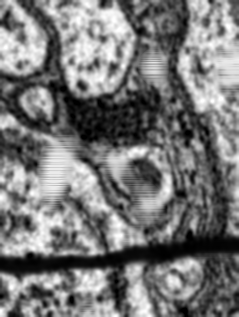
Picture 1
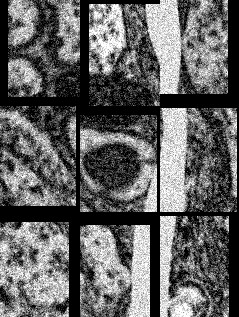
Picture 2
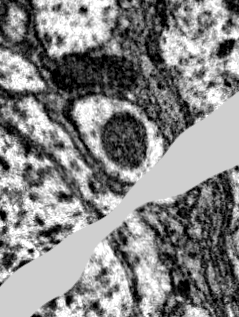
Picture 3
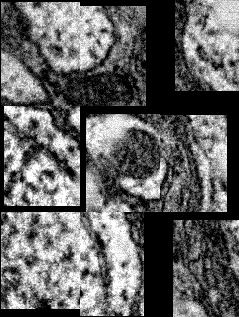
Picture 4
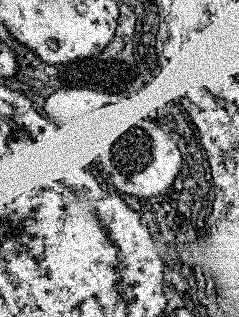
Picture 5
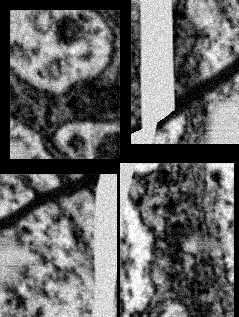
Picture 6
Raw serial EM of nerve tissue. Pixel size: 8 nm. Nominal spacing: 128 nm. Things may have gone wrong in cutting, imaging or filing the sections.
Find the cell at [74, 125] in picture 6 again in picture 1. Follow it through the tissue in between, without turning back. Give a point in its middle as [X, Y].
[141, 171]

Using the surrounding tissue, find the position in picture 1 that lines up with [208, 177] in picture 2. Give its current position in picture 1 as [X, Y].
[199, 198]

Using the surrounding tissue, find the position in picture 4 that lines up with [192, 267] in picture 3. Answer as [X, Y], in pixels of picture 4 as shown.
[193, 257]

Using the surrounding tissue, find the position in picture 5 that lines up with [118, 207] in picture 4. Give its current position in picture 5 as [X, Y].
[118, 208]

